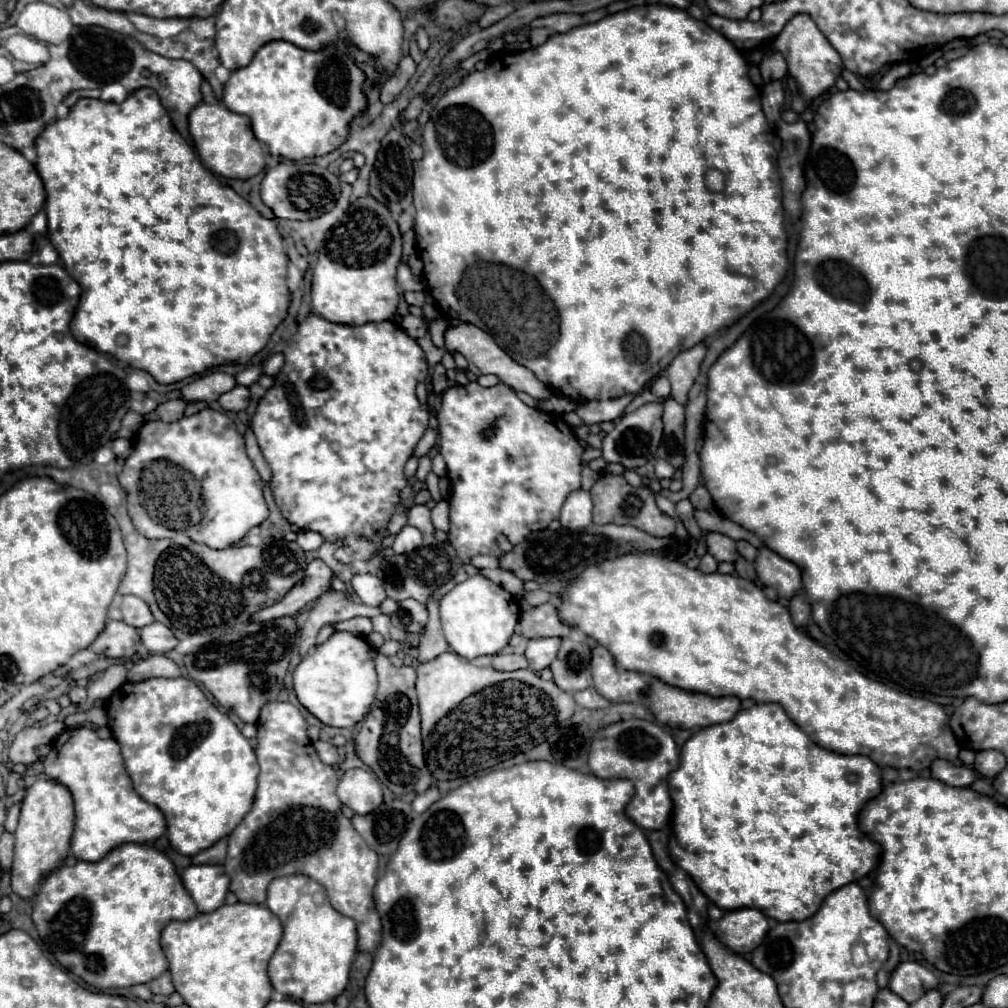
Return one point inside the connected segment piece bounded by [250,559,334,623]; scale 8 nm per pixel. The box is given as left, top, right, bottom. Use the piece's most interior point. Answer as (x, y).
(316, 580)

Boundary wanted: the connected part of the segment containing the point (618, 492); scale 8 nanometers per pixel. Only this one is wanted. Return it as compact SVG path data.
M604 475L596 481L590 489L592 503L594 503L594 523L616 523L616 525L634 525L654 537L670 537L674 533L676 523L672 517L662 513L654 501L654 495L648 487L630 487L622 475Z

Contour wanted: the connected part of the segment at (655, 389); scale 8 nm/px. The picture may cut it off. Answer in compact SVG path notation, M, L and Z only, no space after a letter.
M660 375L656 379L656 383L652 385L652 393L658 395L658 397L668 397L670 395L670 381L664 375Z

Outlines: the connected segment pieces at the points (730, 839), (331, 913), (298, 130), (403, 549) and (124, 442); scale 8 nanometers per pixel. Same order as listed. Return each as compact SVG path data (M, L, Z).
M762 703L750 709L742 709L732 721L704 727L696 735L692 735L684 743L680 767L668 777L668 789L674 801L674 833L668 845L670 857L694 879L694 883L702 889L702 893L724 911L754 907L754 909L762 909L762 913L766 913L776 921L804 921L818 911L824 897L830 895L834 889L840 889L842 885L854 883L864 875L868 875L878 865L882 855L882 847L870 841L858 829L860 809L870 799L882 793L880 767L866 755L842 755L842 753L834 753L818 747L814 741L806 737L806 733L802 733L802 729L798 729L798 725L794 725L794 721L786 715L782 705L778 703Z
M286 875L286 877L272 879L268 885L266 907L274 915L278 915L278 919L282 921L282 927L284 927L284 937L268 965L268 975L272 981L272 987L278 993L300 999L304 1003L326 1003L326 1001L332 1001L334 997L338 997L348 985L350 965L356 957L356 921L338 913L330 905L324 887L306 875Z
M270 41L254 55L250 65L232 71L230 79L224 83L222 103L230 111L250 117L256 139L266 143L272 155L298 161L326 155L344 143L348 123L366 107L362 83L364 73L346 57L344 51L340 53L336 45L328 45L320 51L306 51L288 41Z
M406 525L394 539L394 553L396 555L402 555L402 553L408 553L412 549L418 549L422 545L422 533L416 529L416 527L410 527Z
M118 437L116 441L114 441L114 453L118 455L118 457L122 457L122 459L126 459L130 453L132 453L132 441L130 439L124 439L124 437Z

